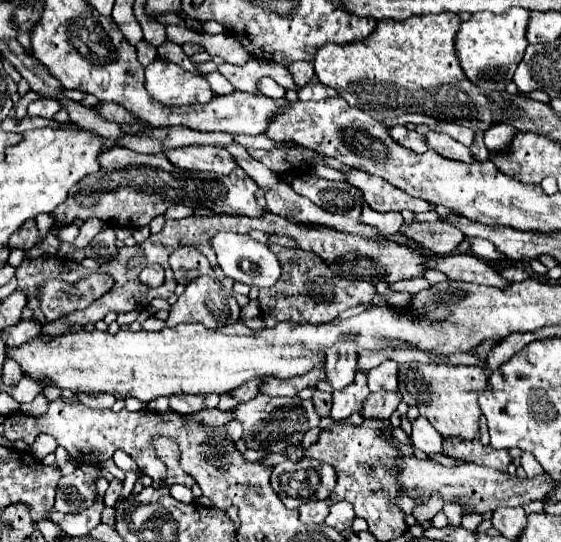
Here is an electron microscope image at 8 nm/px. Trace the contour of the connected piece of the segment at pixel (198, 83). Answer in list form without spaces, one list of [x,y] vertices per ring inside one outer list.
[[[161,57],[145,67],[145,89],[153,99],[171,107],[207,103],[213,99],[213,91],[203,77]]]

